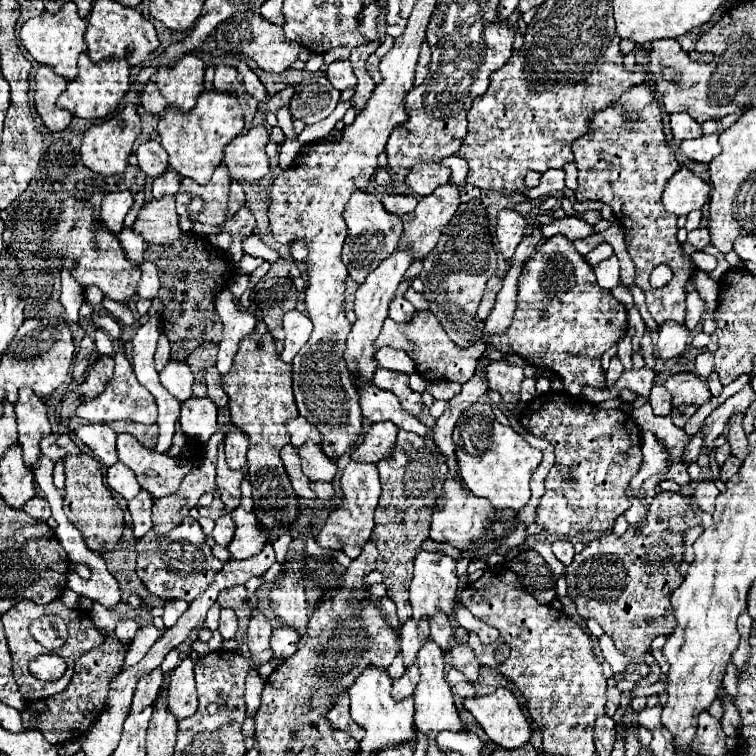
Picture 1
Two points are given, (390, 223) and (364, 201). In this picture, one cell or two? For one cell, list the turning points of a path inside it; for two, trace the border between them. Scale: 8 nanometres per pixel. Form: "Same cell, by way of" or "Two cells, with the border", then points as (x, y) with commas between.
Same cell, by way of (377, 222)

